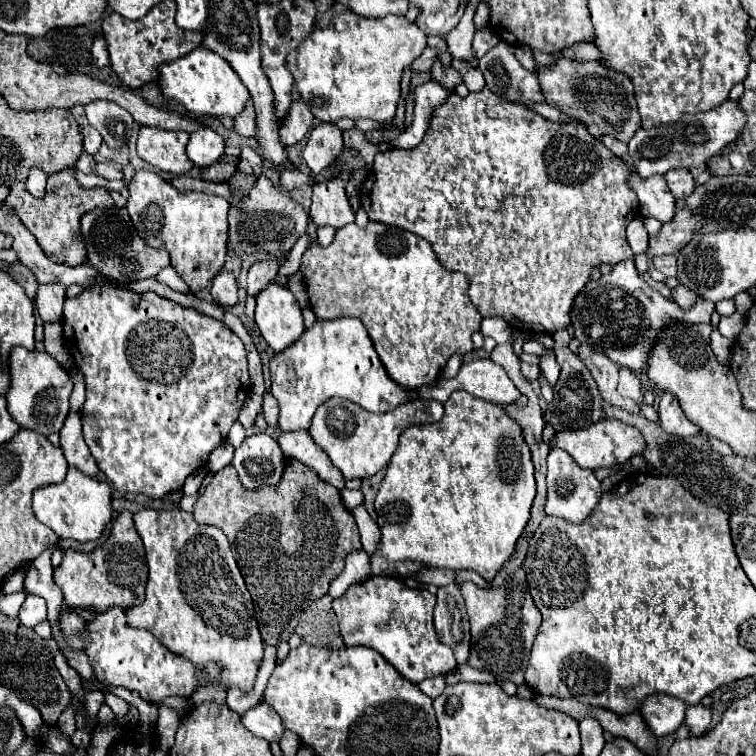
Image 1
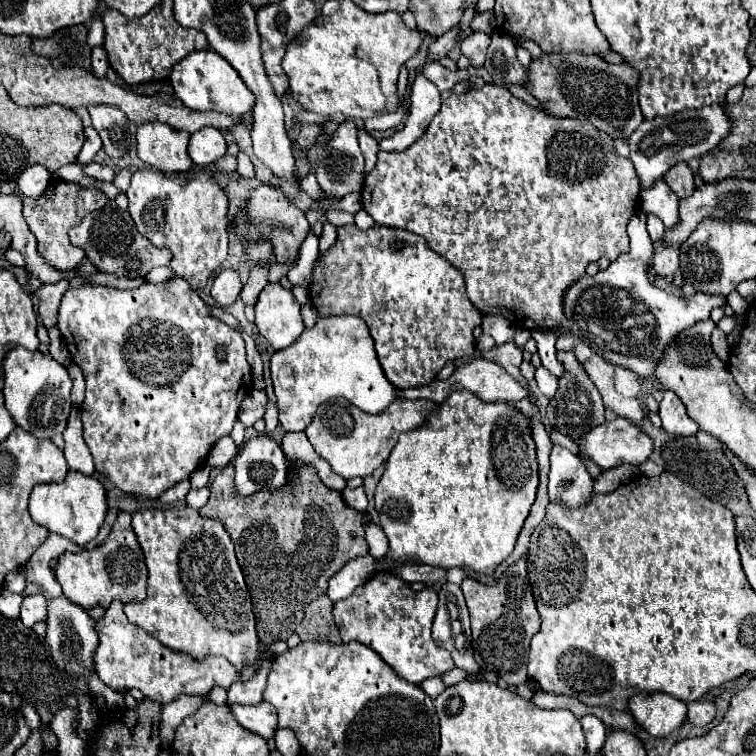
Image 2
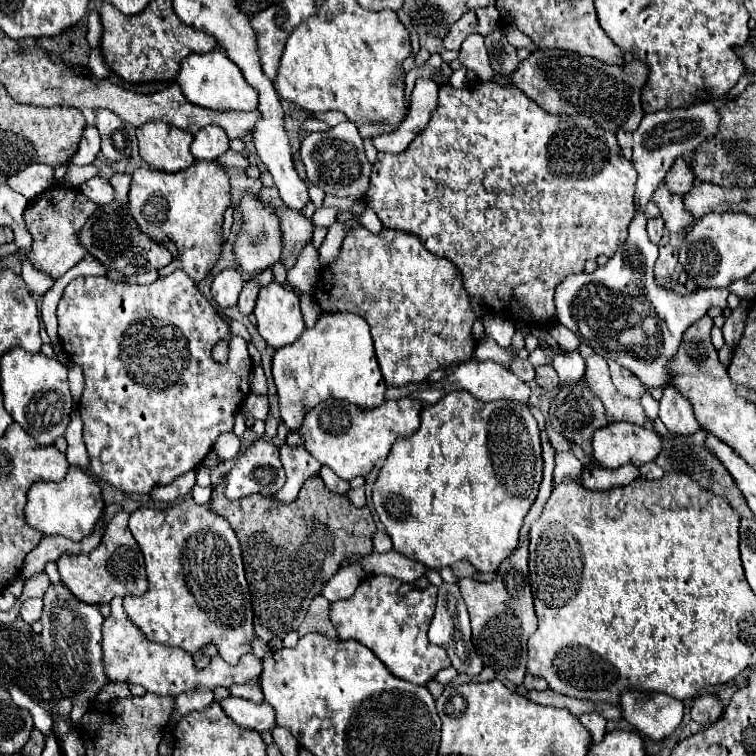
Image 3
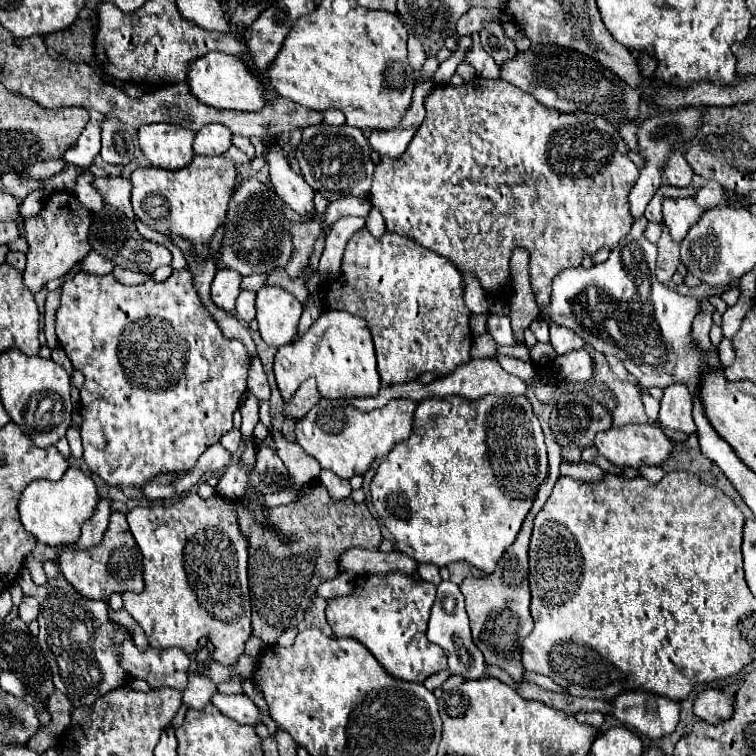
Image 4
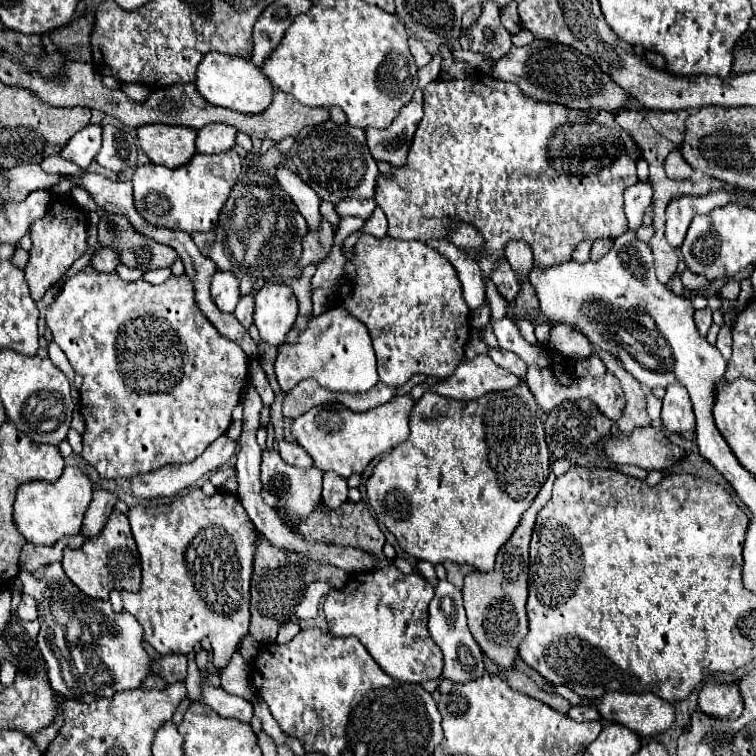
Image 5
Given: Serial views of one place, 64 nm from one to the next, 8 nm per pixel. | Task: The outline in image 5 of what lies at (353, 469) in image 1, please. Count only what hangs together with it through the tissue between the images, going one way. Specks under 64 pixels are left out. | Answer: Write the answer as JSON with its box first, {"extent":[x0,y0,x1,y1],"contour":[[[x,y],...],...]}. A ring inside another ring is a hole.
{"extent":[290,396,414,478],"contour":[[[396,396],[394,400],[366,412],[352,412],[338,402],[326,402],[294,418],[290,432],[314,460],[314,466],[324,472],[334,470],[338,476],[348,478],[352,472],[362,474],[370,460],[390,452],[394,446],[408,438],[408,414],[412,406],[414,400],[410,396]]]}

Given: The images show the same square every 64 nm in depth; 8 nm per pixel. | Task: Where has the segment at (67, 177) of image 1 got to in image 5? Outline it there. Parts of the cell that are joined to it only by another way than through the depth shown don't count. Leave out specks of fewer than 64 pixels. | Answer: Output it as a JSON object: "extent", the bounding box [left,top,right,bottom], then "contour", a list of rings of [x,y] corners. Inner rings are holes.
{"extent":[26,198,88,302],"contour":[[[56,198],[46,212],[44,218],[36,220],[30,226],[30,236],[32,236],[32,250],[30,250],[30,260],[26,264],[26,280],[30,284],[30,292],[34,302],[42,300],[46,290],[54,286],[62,276],[68,272],[68,268],[78,260],[86,248],[88,248],[88,234],[86,234],[86,216],[82,208],[68,198]]]}

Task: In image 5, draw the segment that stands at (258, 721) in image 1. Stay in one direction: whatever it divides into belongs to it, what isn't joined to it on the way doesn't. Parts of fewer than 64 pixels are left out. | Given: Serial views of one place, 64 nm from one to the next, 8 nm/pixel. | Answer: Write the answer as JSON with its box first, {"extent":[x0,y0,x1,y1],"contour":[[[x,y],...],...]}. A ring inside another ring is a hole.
{"extent":[200,684,254,722],"contour":[[[202,684],[202,694],[200,694],[200,702],[204,706],[208,706],[210,710],[218,712],[218,716],[224,718],[236,718],[242,722],[250,722],[254,710],[252,704],[240,696],[232,696],[228,694],[224,688],[216,688],[210,684]]]}

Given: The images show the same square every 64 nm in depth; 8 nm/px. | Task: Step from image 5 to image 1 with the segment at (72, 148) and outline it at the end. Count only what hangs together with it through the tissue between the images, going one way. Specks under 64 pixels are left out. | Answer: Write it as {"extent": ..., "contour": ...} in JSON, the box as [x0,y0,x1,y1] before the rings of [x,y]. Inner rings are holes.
{"extent":[82,126,102,156],"contour":[[[86,126],[86,128],[82,128],[82,134],[84,134],[84,152],[90,154],[90,156],[94,156],[94,154],[98,152],[100,144],[102,144],[102,136],[100,136],[100,132],[98,132],[96,128]]]}

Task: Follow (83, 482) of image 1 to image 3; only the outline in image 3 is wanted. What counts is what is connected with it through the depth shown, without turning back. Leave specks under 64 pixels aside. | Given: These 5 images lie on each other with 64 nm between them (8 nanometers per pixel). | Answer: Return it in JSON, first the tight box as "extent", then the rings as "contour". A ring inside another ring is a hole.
{"extent":[24,466,104,542],"contour":[[[76,466],[68,468],[68,474],[60,482],[34,482],[28,490],[24,516],[26,524],[42,532],[42,536],[64,536],[72,542],[80,542],[92,532],[94,524],[102,516],[104,500],[96,480]]]}

